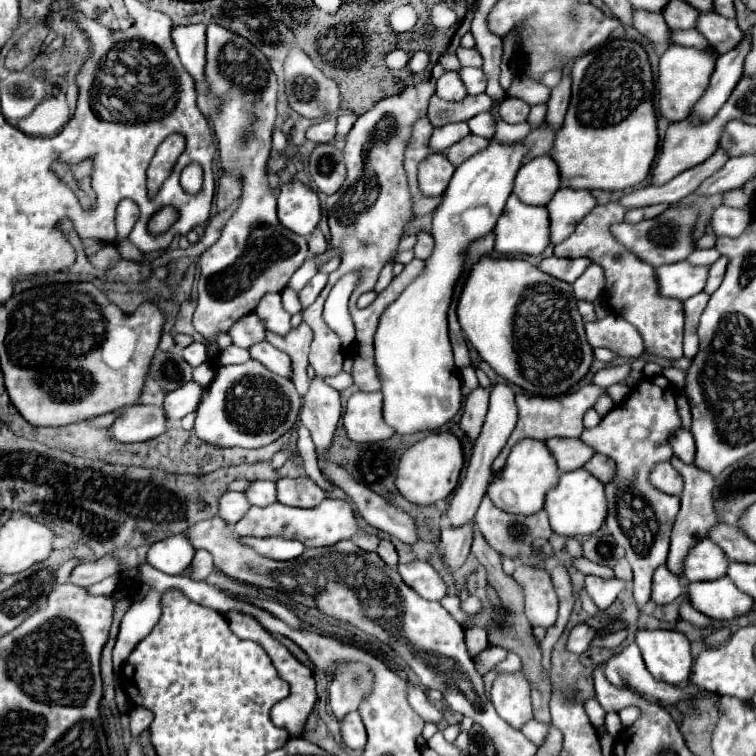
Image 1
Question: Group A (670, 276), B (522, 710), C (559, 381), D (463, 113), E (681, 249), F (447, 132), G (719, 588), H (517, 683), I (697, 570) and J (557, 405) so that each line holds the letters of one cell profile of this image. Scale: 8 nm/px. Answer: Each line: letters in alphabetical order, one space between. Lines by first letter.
A
B H
C
D
E
F
G
I
J

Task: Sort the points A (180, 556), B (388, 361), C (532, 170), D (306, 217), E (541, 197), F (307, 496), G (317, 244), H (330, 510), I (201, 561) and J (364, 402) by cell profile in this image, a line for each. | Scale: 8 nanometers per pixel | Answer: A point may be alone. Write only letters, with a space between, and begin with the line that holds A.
A
B
C E
D
F
G
H
I
J

